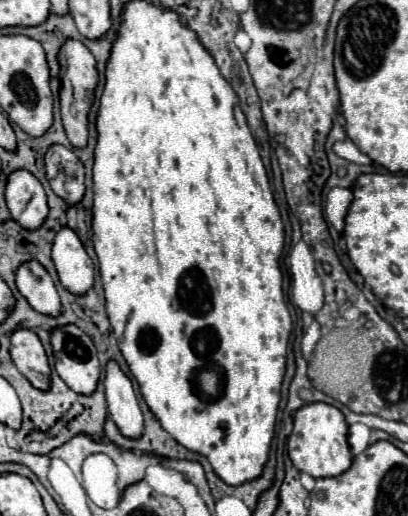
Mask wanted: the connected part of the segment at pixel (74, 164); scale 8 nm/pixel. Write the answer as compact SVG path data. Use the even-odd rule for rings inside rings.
M51 145L45 155L45 169L51 189L67 203L79 203L85 195L85 167L79 157L63 147Z

